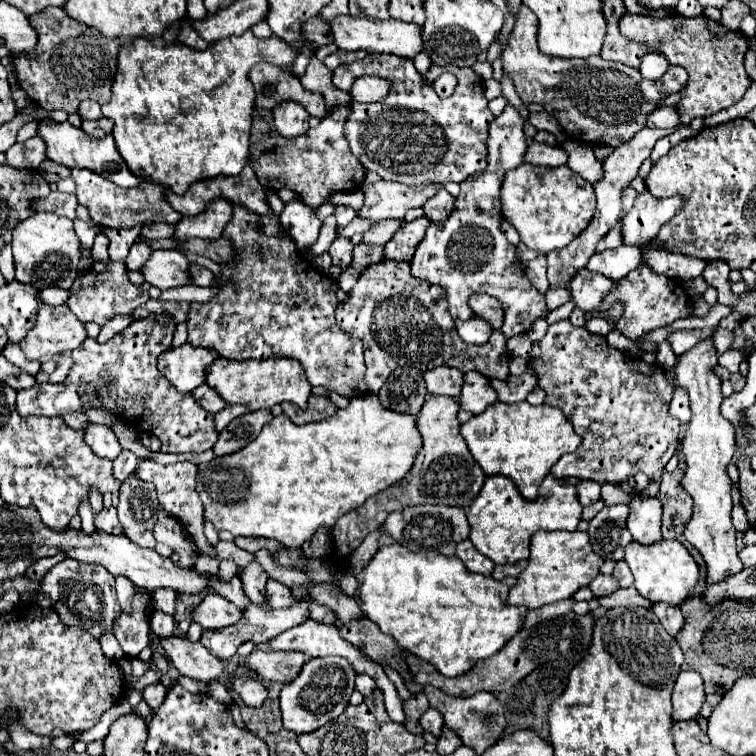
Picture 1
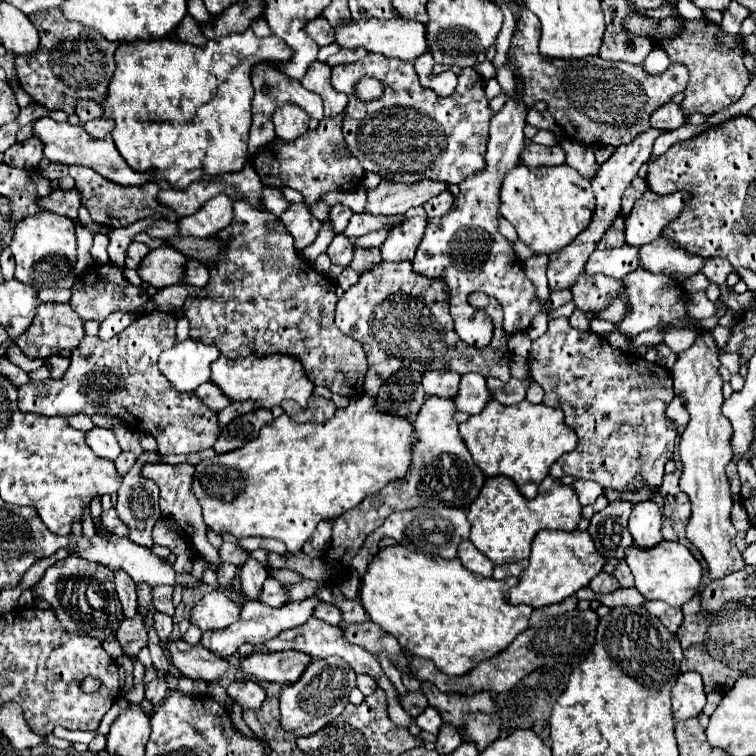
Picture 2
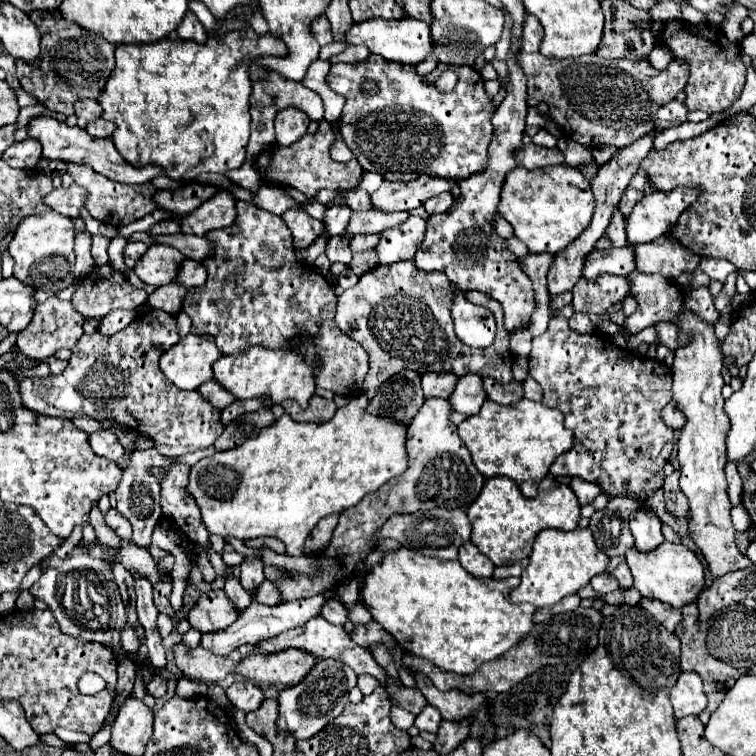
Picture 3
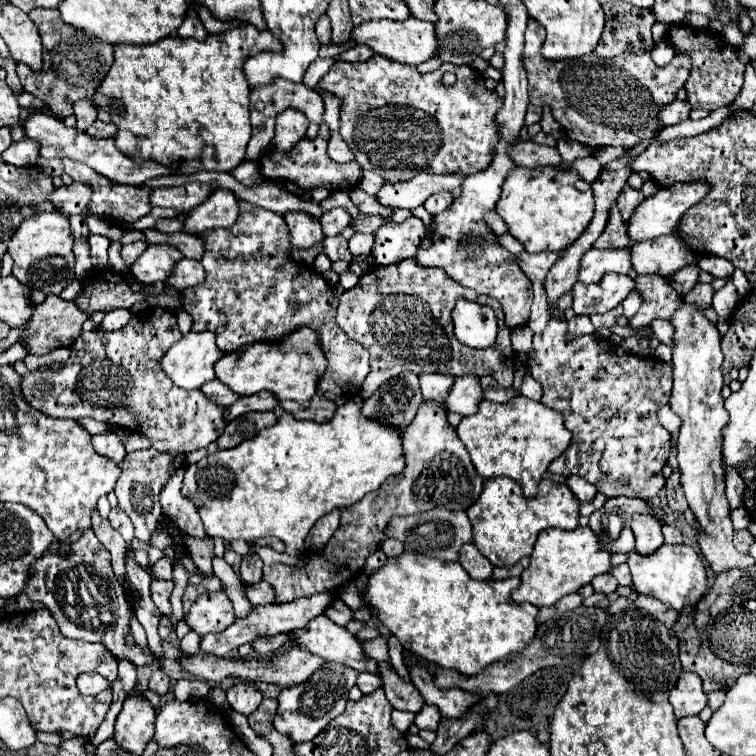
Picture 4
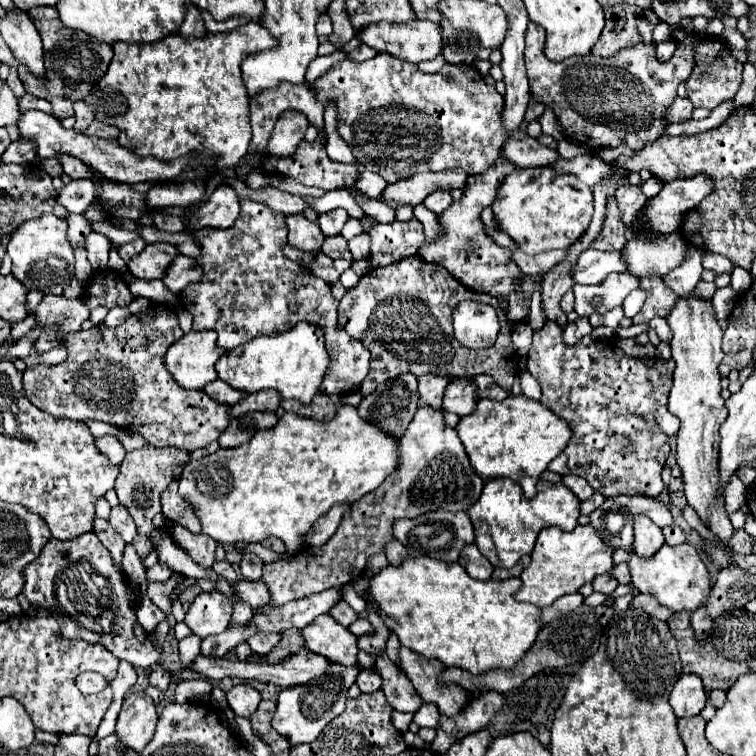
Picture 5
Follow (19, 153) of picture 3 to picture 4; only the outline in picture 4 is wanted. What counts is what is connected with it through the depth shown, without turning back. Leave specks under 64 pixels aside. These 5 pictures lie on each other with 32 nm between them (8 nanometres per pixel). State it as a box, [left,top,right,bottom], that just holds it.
[2,138,40,166]

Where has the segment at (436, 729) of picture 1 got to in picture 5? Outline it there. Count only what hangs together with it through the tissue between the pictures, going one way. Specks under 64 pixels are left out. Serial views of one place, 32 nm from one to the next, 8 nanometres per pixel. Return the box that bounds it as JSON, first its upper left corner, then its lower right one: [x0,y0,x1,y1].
[414,704,440,728]

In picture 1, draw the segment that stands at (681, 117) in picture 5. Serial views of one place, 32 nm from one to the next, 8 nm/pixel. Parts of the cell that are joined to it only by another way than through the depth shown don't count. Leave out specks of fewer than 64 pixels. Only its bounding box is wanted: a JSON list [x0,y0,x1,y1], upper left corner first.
[646,108,678,128]

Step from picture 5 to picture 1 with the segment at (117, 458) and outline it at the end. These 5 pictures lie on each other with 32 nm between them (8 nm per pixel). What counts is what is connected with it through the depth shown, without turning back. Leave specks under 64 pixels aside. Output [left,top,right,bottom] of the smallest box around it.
[84,422,122,460]

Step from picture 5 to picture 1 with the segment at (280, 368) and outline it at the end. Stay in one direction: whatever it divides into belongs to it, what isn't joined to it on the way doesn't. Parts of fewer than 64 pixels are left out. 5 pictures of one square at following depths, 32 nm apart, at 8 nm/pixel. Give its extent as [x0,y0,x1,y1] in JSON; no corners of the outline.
[206,358,310,412]

